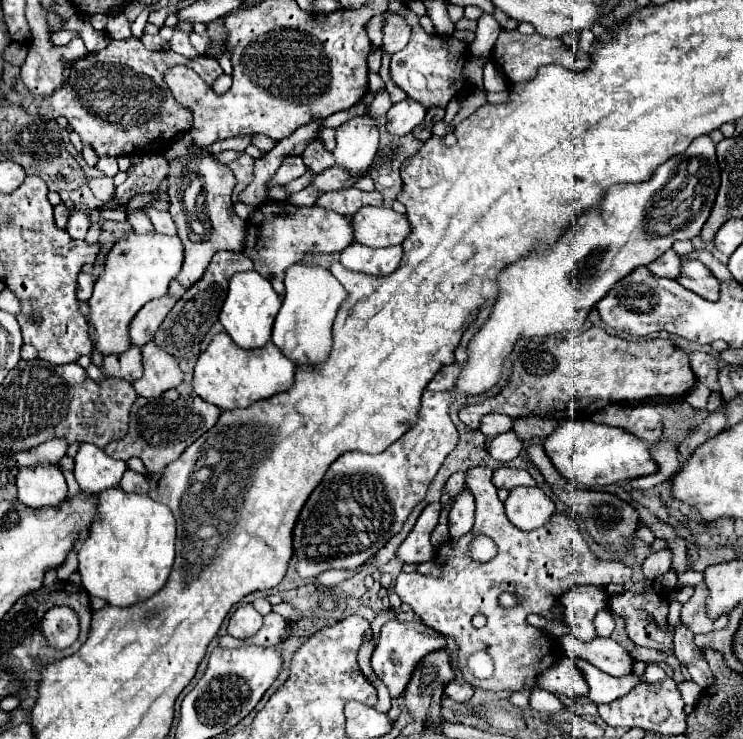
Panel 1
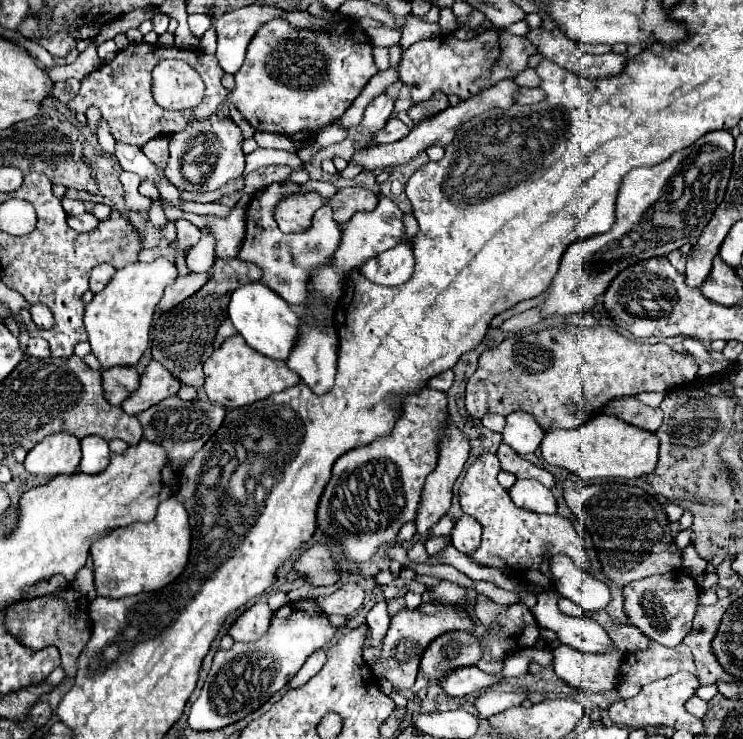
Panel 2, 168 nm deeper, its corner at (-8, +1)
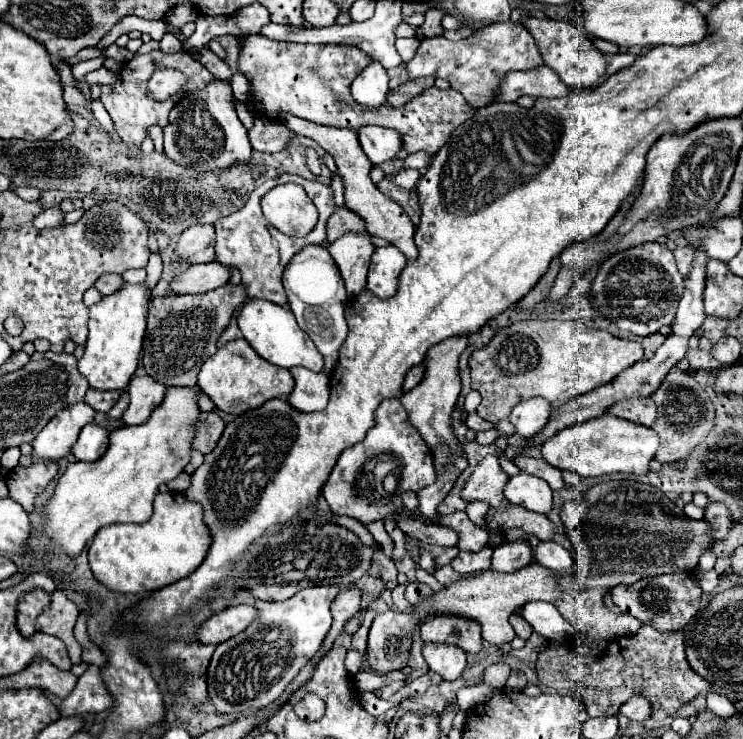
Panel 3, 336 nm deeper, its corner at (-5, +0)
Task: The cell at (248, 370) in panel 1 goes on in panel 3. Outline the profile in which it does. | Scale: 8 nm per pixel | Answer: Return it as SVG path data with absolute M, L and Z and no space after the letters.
M235 339L219 347L217 353L203 363L199 371L199 387L205 395L209 395L217 409L241 415L243 411L261 407L269 399L287 399L293 391L293 375L287 369L279 369L259 357L245 339Z

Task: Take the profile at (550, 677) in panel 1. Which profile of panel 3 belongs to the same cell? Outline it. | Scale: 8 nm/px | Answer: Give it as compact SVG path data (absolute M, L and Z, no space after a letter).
M605 481L593 485L581 499L569 501L561 509L561 521L567 527L567 535L575 547L577 561L575 571L563 579L563 575L555 575L553 571L547 571L547 567L541 567L537 563L531 563L523 569L517 569L513 573L499 573L493 569L483 571L481 575L461 579L449 587L443 587L439 593L433 595L431 601L425 601L417 607L417 613L395 613L385 611L375 617L369 637L367 637L367 663L373 671L389 673L405 669L411 655L411 633L417 623L421 623L429 613L449 613L449 615L463 615L467 619L477 619L483 627L483 639L491 643L493 647L501 647L503 643L511 643L515 637L513 627L509 625L509 615L525 605L527 601L549 601L553 603L559 613L581 633L585 633L585 641L578 642L580 659L586 662L588 657L601 656L609 639L619 635L635 635L641 627L641 623L635 617L629 615L615 615L609 611L603 603L603 595L613 589L619 583L635 583L645 577L655 577L663 573L675 573L675 571L693 571L699 563L699 557L711 549L713 545L713 527L705 519L689 519L675 503L657 487L639 483L639 481Z

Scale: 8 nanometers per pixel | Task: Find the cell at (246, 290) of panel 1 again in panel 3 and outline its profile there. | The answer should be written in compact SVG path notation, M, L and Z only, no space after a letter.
M249 299L243 309L241 315L237 317L239 329L243 331L243 337L249 341L249 345L269 363L283 367L283 369L291 369L295 365L307 367L311 371L321 371L323 369L323 355L317 351L315 343L309 339L307 333L303 333L297 327L295 315L291 313L291 309L269 303L269 301L261 301L261 299Z

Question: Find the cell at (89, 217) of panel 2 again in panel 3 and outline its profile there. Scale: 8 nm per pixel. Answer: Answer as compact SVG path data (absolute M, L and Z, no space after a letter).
M45 209L39 215L33 217L33 225L37 229L45 229L45 227L59 227L63 225L61 221L61 211L59 209Z

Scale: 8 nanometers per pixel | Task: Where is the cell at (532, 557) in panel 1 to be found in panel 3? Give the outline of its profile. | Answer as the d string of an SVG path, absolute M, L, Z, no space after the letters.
M489 455L485 457L469 477L463 489L465 501L487 501L491 507L505 507L507 499L503 497L503 485L509 481L509 475L501 469L499 459Z

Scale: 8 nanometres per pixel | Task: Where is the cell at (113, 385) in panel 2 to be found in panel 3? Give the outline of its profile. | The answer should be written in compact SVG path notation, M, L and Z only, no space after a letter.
M89 389L85 395L85 403L91 405L95 411L107 413L117 399L121 397L121 391L97 391L97 389Z

